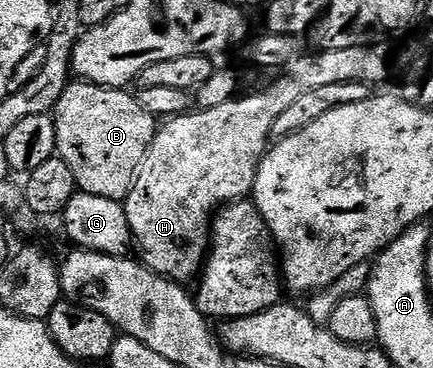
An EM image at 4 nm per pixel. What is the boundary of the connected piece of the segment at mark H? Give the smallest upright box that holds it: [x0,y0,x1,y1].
[124,42,398,286]

